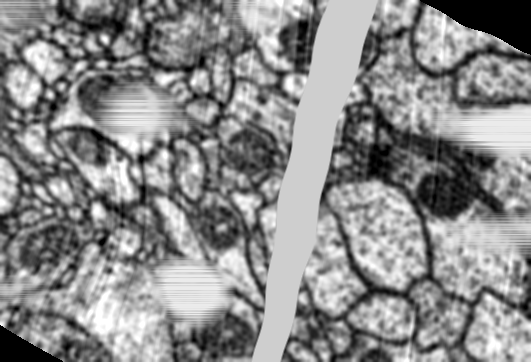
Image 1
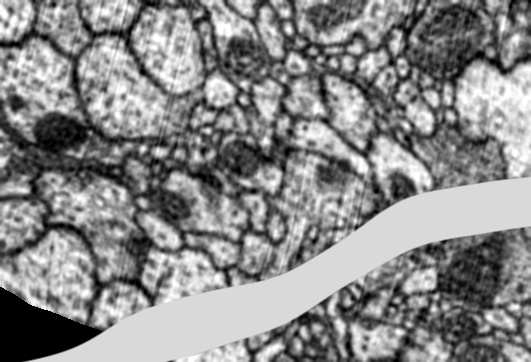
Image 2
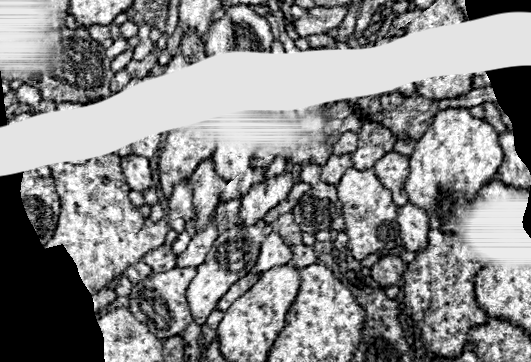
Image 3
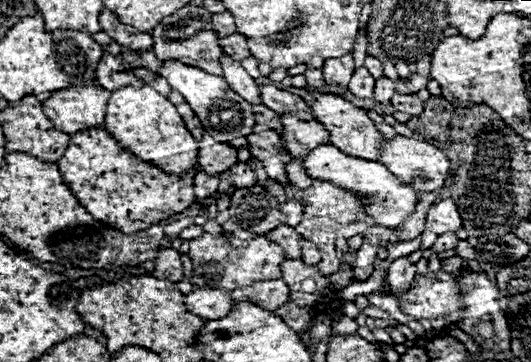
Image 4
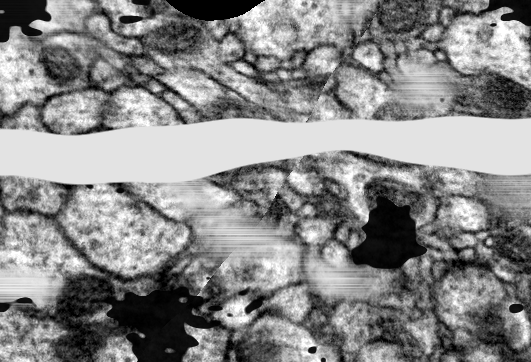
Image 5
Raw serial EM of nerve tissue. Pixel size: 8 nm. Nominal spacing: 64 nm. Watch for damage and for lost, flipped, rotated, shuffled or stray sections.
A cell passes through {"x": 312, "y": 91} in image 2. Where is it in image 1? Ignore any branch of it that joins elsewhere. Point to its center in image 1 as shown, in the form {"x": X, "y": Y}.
{"x": 155, "y": 171}

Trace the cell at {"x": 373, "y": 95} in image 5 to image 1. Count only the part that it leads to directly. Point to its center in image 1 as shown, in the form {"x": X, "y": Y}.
{"x": 101, "y": 165}

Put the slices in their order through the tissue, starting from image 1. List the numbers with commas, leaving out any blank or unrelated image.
1, 5, 3, 4, 2

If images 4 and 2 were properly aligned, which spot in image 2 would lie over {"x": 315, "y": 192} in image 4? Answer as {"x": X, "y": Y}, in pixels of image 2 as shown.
{"x": 303, "y": 166}

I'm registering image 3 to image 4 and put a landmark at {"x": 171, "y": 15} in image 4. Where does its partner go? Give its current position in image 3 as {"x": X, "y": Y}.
{"x": 142, "y": 325}

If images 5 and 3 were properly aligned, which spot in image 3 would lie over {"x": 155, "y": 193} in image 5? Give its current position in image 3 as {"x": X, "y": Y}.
{"x": 273, "y": 305}

